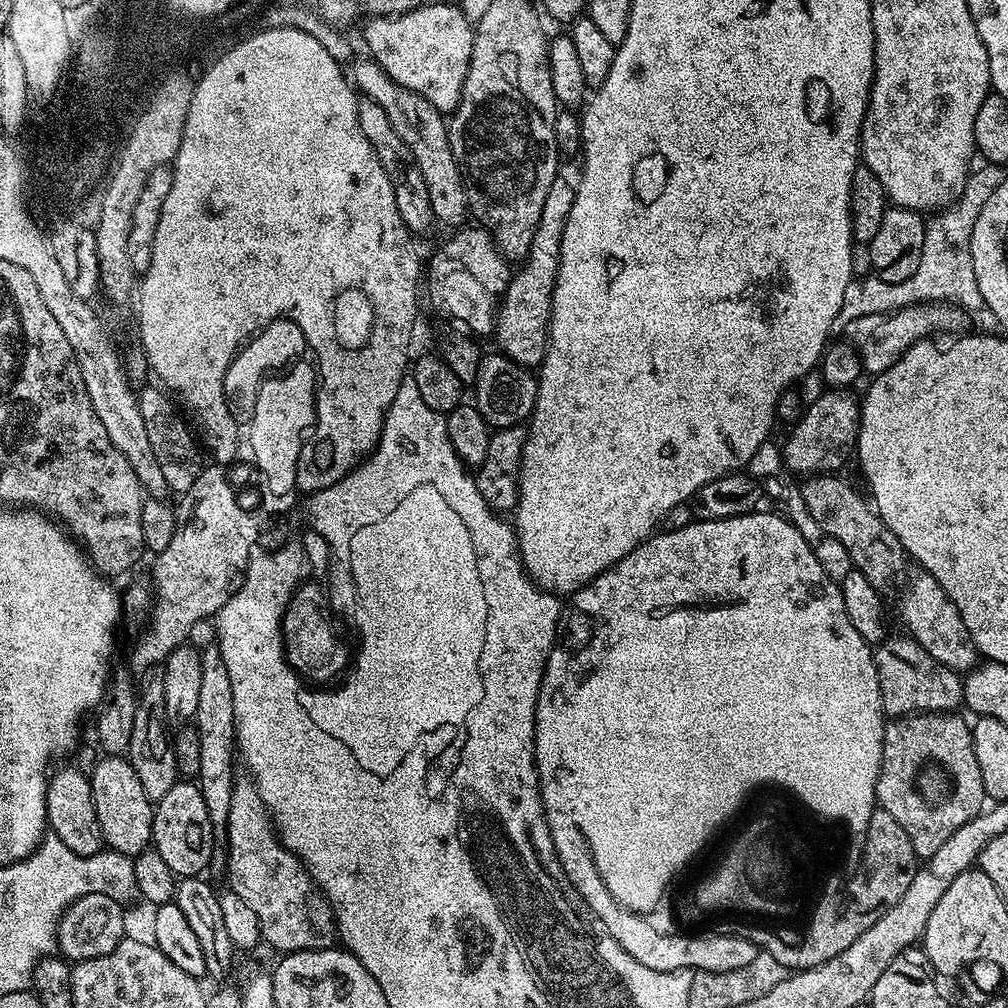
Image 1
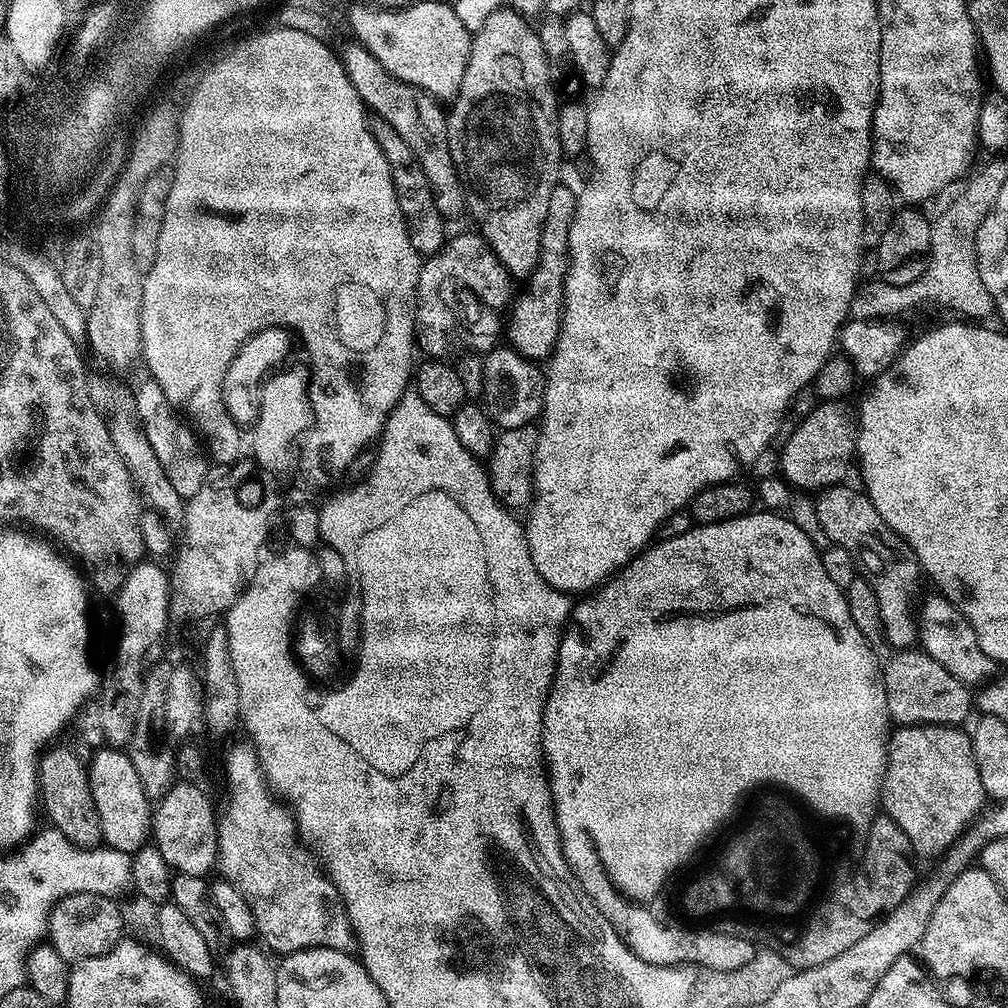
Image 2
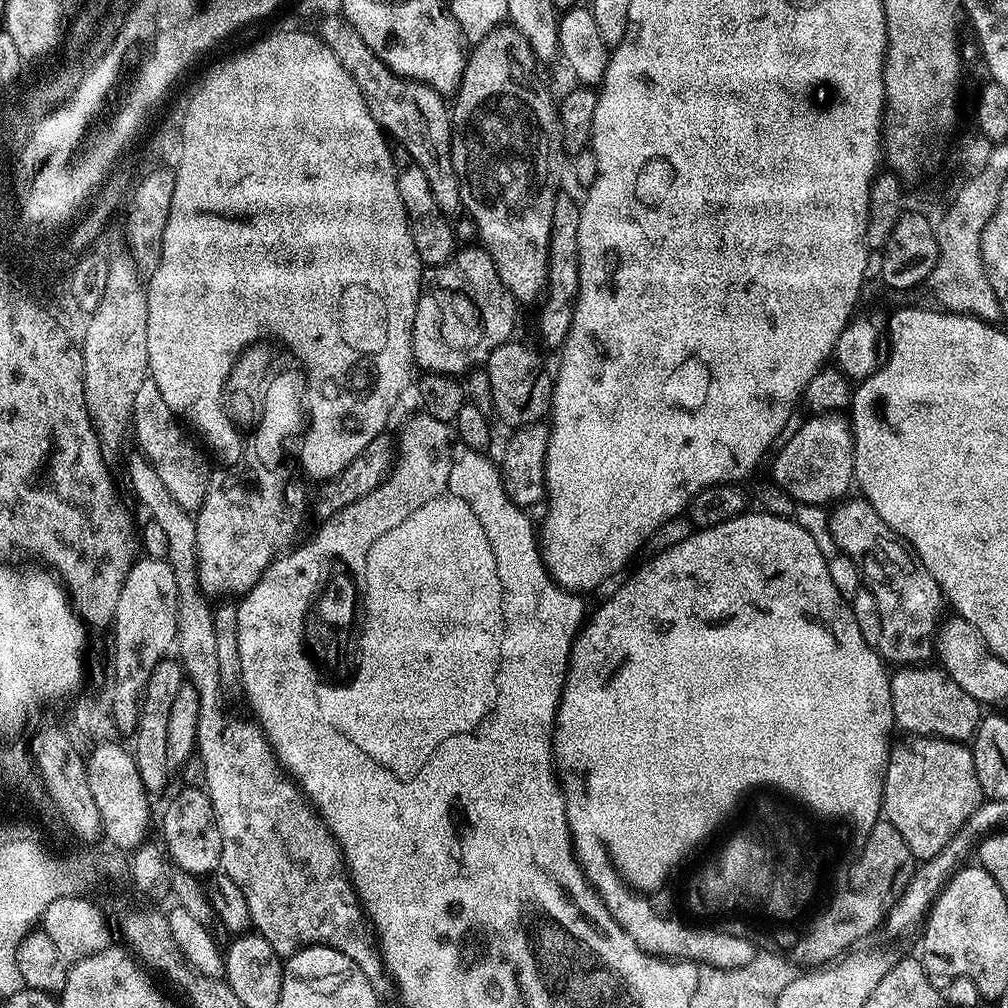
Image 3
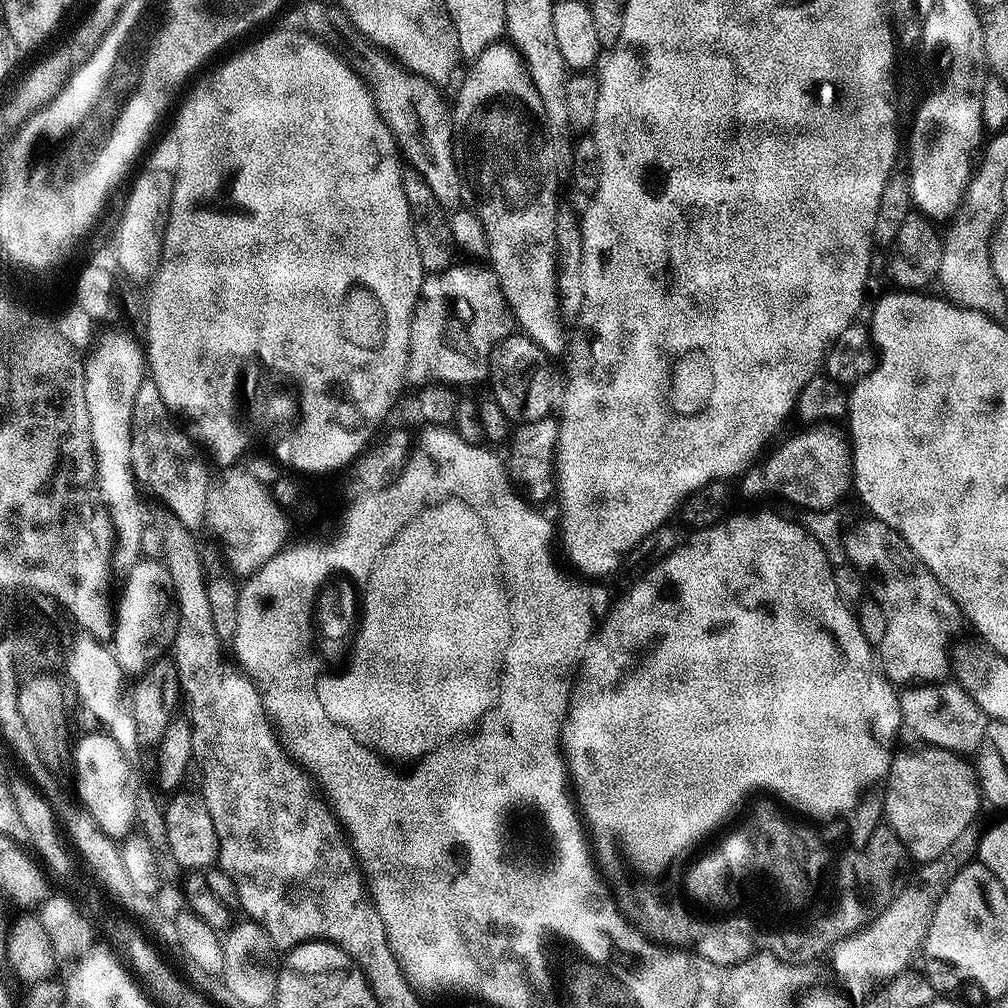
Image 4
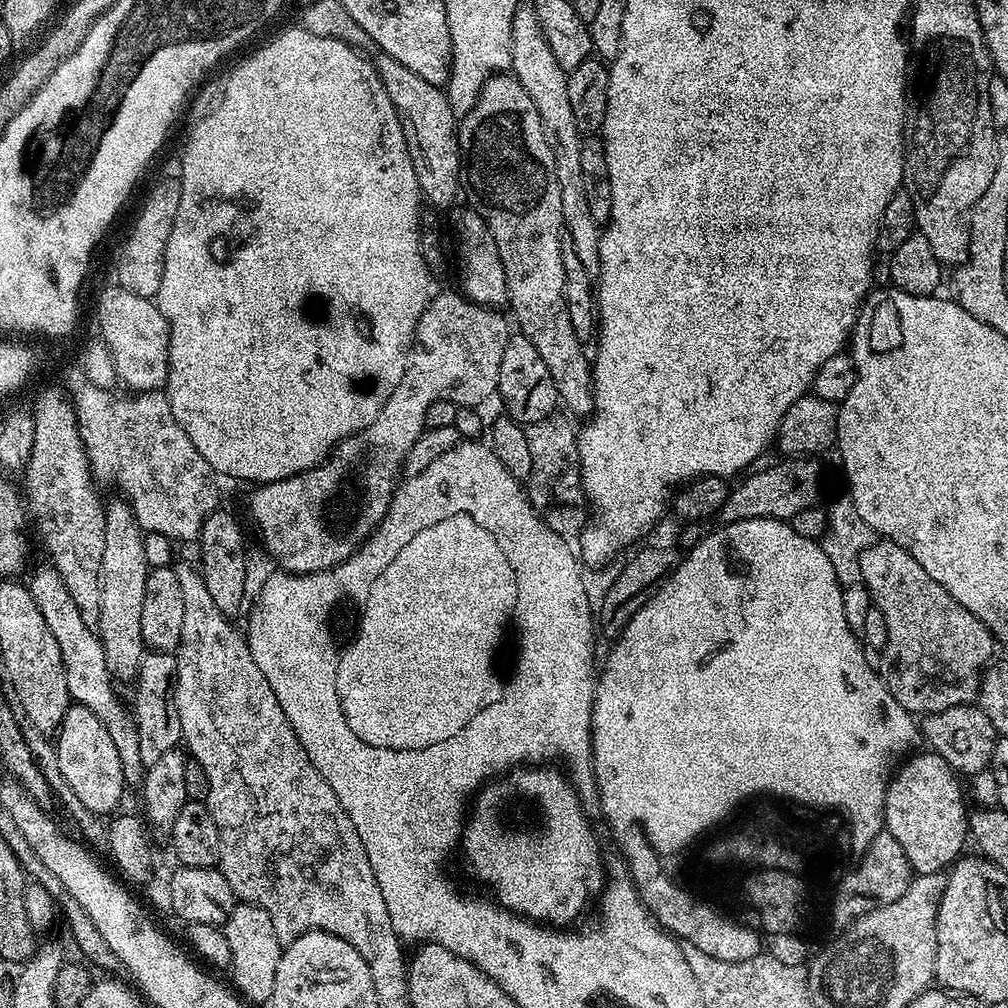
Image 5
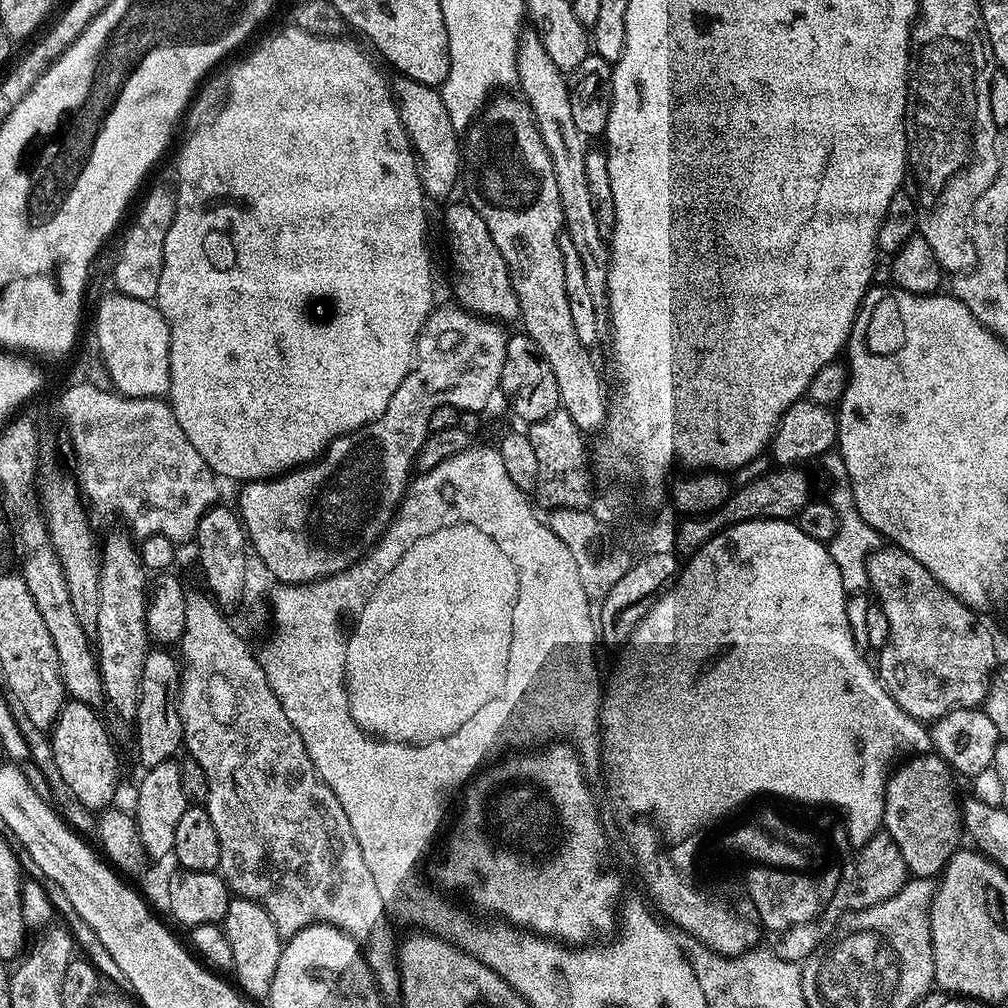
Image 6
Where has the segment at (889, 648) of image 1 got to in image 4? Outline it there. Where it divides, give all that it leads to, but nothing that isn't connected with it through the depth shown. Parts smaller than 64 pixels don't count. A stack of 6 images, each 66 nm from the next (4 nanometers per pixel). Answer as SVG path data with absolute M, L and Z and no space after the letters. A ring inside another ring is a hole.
M949 683L940 692L940 701L932 704L931 687L908 688L899 693L900 719L903 727L917 736L917 741L933 748L945 748L957 754L975 754L980 751L980 743L990 723L983 710L970 698L970 694L957 683Z

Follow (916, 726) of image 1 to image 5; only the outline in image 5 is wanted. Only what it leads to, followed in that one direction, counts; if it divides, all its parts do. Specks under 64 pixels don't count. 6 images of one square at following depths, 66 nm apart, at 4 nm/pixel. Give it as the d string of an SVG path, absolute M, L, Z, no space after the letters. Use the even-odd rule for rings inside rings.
M923 751L909 755L889 780L884 803L884 826L886 831L894 834L894 838L898 838L898 846L902 846L902 851L905 852L913 873L925 876L935 872L944 872L961 859L965 851L963 850L964 840L966 844L970 836L968 830L970 808L964 805L964 788L960 785L961 777L956 769L949 766L937 752Z

